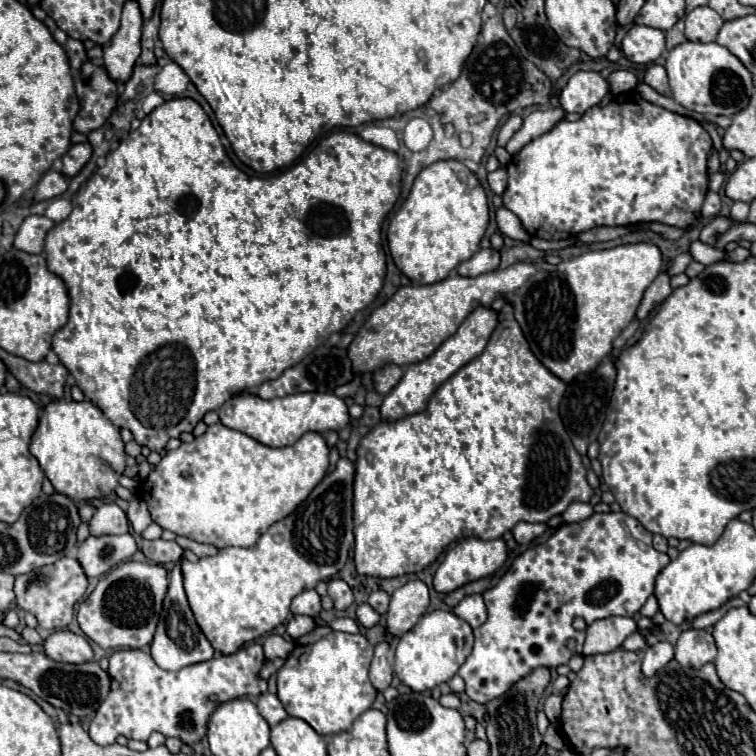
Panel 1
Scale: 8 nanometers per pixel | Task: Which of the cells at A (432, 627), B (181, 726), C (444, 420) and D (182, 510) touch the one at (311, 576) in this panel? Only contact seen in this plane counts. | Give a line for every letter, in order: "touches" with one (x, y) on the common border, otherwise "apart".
A: apart
B: touches (238, 649)
C: touches (352, 505)
D: touches (276, 521)

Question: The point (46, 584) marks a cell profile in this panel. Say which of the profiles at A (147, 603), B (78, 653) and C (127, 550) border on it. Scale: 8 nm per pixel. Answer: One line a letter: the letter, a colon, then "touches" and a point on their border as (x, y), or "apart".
A: touches (78, 603)
B: touches (57, 630)
C: touches (82, 569)

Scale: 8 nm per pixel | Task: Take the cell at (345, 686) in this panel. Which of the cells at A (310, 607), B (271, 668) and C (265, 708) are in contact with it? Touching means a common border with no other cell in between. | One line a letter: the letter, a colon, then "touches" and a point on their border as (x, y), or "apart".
A: apart
B: touches (279, 669)
C: touches (281, 703)

